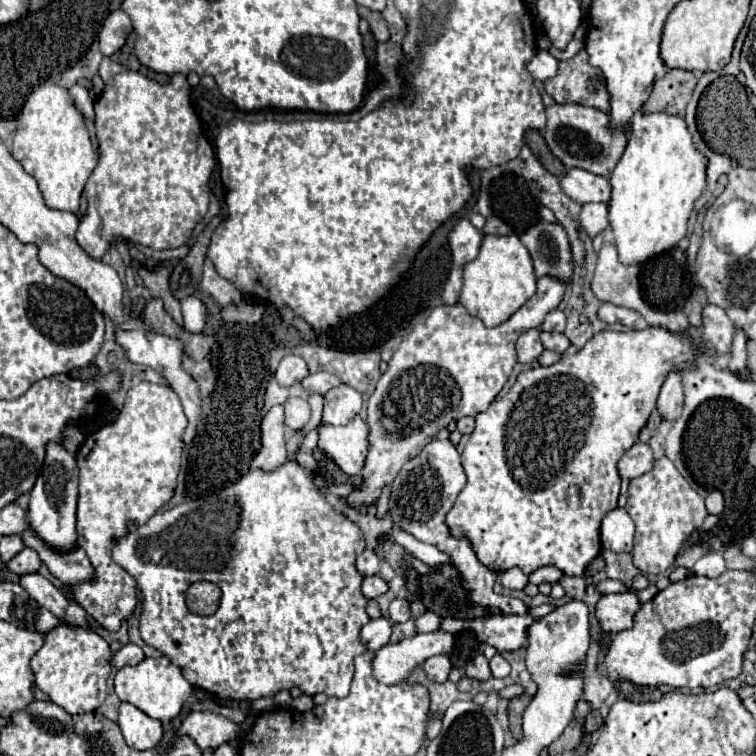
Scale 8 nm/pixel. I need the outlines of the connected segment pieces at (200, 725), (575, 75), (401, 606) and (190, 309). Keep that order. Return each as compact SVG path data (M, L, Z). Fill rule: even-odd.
M205 710L189 712L181 728L177 730L177 736L193 738L201 750L219 748L221 744L237 738L237 734L239 734L239 724L231 722L221 714L205 712Z
M581 48L573 58L559 60L559 70L553 78L545 80L545 92L559 102L575 102L583 106L593 106L609 112L609 92L605 88L603 72L589 64L585 48Z
M393 600L389 604L389 618L391 622L407 622L411 618L411 612L409 612L409 604L407 600Z
M189 296L181 302L181 310L183 310L183 328L187 332L201 332L207 320L207 306L201 302L201 298L197 296Z

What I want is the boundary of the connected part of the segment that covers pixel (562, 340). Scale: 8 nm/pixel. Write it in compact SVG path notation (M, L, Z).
M541 332L541 342L547 350L553 350L553 352L567 352L567 348L571 346L569 338L565 334L559 334L559 332Z

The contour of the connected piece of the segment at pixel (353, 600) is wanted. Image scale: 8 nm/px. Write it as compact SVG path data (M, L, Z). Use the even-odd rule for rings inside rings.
M295 460L285 462L283 466L279 466L279 470L273 470L271 474L263 474L263 470L251 470L239 482L221 490L219 494L181 502L175 508L153 514L141 526L135 526L135 522L127 522L127 534L117 538L111 548L113 560L137 580L137 588L141 590L141 638L145 640L145 644L157 648L175 666L179 666L189 684L195 684L223 700L257 700L261 696L275 696L279 690L291 690L293 686L299 686L309 696L323 692L327 696L345 698L349 694L349 684L353 678L353 658L365 652L365 646L359 642L359 626L369 622L369 616L365 612L367 598L363 598L361 594L363 576L355 570L355 558L363 550L363 532L325 502L323 492L313 484L313 472L301 468ZM197 580L213 582L223 592L219 610L213 616L197 616L185 606L185 592L189 584Z

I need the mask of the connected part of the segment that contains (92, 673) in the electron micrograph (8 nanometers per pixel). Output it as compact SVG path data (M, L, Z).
M61 624L45 636L43 646L31 658L35 684L51 702L69 714L85 714L99 708L107 696L107 678L111 674L111 650L105 638L95 630Z

